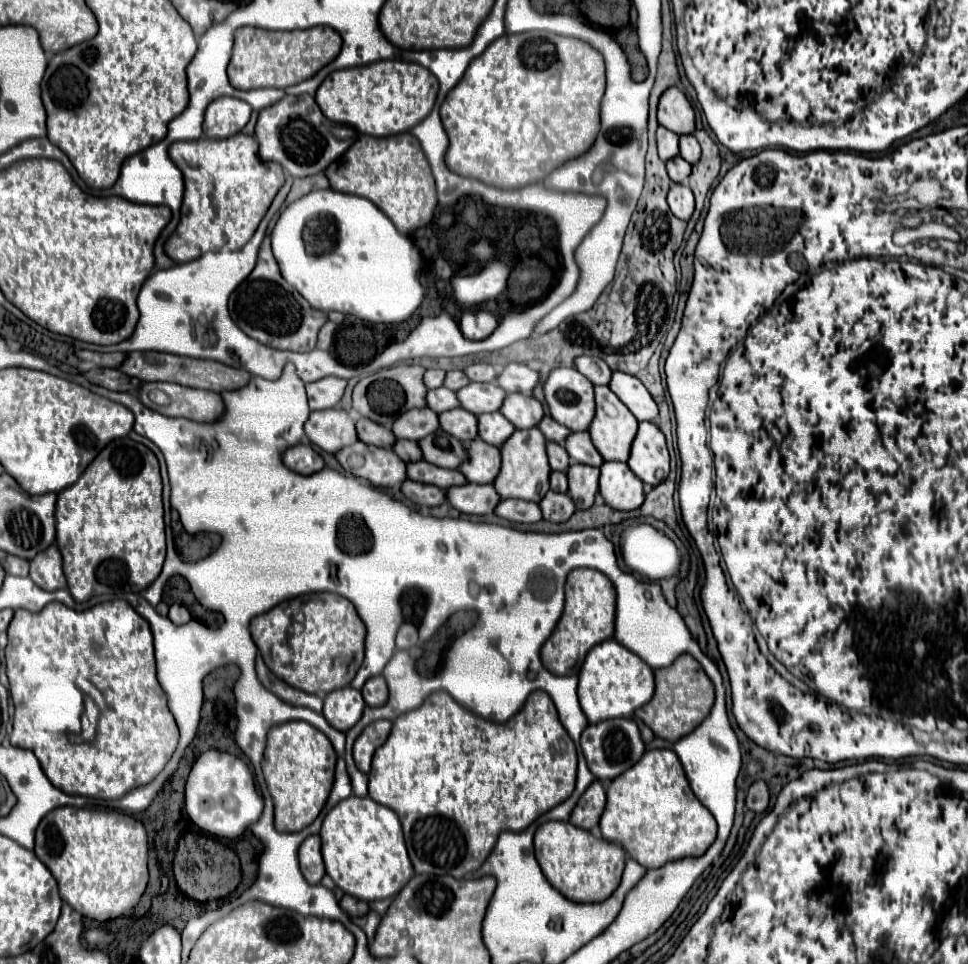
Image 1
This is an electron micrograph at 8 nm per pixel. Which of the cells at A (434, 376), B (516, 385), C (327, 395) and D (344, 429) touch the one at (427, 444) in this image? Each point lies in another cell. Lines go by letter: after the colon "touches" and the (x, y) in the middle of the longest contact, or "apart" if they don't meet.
A: apart
B: apart
C: apart
D: apart

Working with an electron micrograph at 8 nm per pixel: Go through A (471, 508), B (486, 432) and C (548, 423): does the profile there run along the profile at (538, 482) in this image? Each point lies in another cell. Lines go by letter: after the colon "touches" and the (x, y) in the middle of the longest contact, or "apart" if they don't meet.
A: touches (497, 491)
B: touches (508, 438)
C: touches (542, 433)

